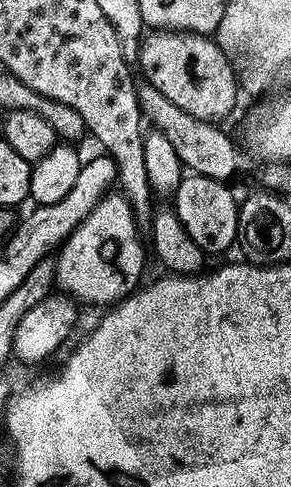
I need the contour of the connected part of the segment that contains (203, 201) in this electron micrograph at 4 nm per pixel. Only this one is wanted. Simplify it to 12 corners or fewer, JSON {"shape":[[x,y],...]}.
{"shape":[[187,173],[172,209],[207,255],[238,240],[231,187]]}

